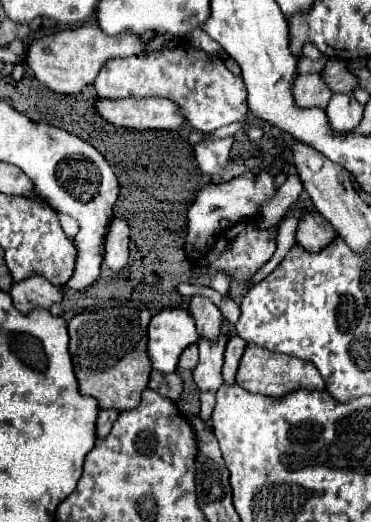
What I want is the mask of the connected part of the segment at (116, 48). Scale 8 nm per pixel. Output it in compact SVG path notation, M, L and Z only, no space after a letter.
M86 23L78 29L64 29L54 35L34 39L28 47L26 63L42 85L46 85L48 89L62 93L62 95L74 95L74 93L80 93L86 85L94 83L98 71L104 67L106 61L142 53L142 43L138 43L138 41L140 39L130 33L110 37L98 25Z

